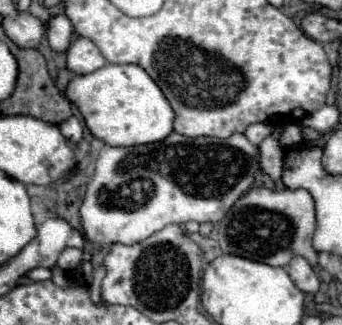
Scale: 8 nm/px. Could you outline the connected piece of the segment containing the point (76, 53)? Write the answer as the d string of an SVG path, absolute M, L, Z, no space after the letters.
M80 37L66 51L66 67L72 73L78 73L78 75L92 73L104 65L106 65L106 59L100 55L98 47L90 39Z

